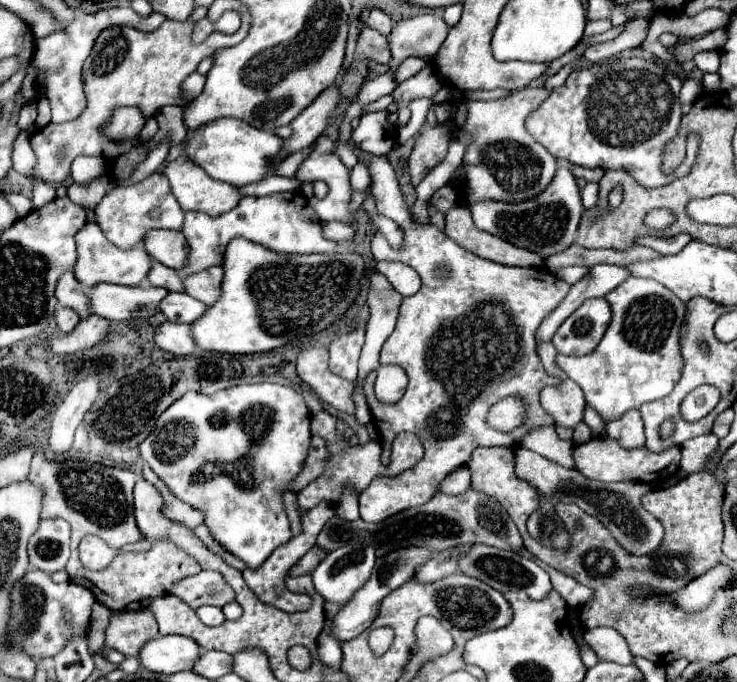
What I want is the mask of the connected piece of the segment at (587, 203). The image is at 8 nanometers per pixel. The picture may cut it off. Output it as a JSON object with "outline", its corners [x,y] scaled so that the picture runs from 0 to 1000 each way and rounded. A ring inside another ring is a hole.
{"outline":[[[796,268],[796,274],[788,280],[788,289],[791,289],[791,304],[807,304],[810,298],[810,268]]]}

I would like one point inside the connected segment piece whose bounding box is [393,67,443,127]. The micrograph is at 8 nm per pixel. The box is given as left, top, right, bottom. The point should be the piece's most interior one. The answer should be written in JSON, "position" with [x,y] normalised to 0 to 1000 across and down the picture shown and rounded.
{"position":[578,122]}

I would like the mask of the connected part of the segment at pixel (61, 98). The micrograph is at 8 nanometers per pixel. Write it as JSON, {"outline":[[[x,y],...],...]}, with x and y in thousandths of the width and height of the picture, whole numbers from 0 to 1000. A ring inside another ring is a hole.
{"outline":[[[156,10],[145,16],[134,16],[129,22],[107,22],[96,40],[71,48],[60,56],[47,57],[47,75],[43,92],[61,107],[61,133],[64,145],[69,151],[72,174],[75,180],[96,177],[115,160],[115,139],[113,139],[113,122],[110,122],[110,98],[115,87],[121,84],[121,75],[126,72],[126,63],[142,40],[180,40],[189,45],[210,45],[224,31],[224,22],[205,19],[202,25],[189,25],[178,10]]]}

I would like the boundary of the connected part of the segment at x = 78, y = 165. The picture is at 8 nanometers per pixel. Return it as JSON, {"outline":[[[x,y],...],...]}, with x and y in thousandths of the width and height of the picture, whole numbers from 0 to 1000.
{"outline":[[[104,230],[96,242],[96,257],[104,271],[118,274],[123,265],[142,257],[142,236],[137,230]]]}

